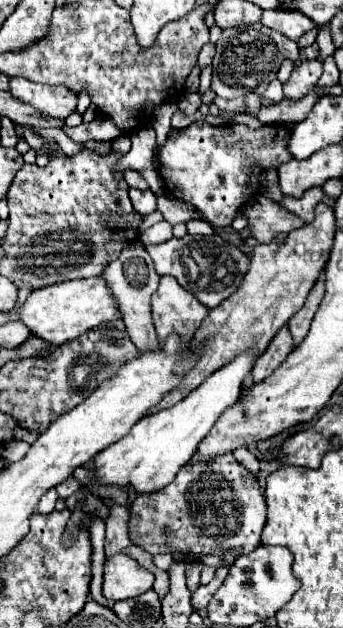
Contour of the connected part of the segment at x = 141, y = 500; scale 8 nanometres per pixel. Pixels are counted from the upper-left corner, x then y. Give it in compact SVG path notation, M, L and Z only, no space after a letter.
M197 453L163 491L137 495L131 511L129 539L151 555L173 551L221 555L227 549L251 553L261 545L267 507L259 483L233 455L203 457Z

